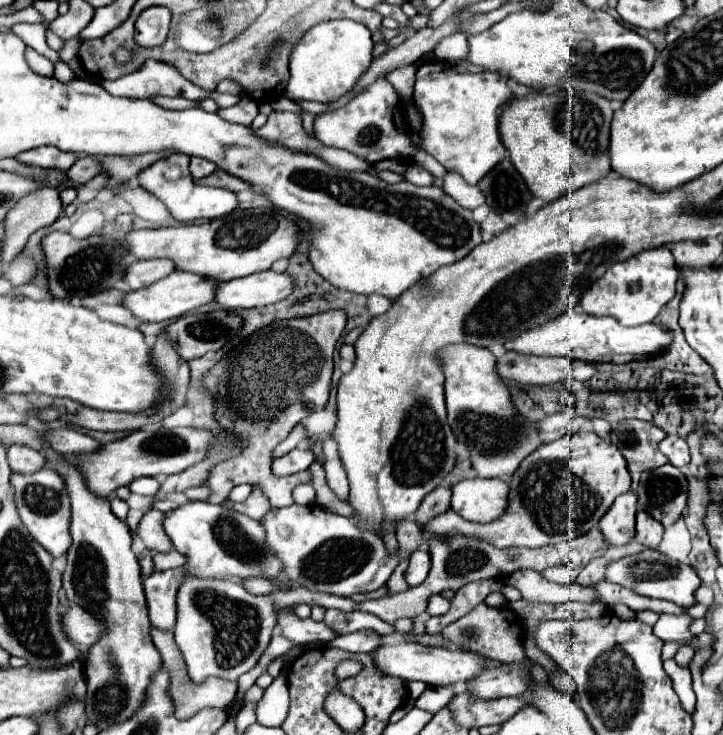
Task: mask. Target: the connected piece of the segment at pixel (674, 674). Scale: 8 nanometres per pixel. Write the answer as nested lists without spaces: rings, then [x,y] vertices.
[[[665,660],[663,662],[665,672],[669,674],[671,682],[673,682],[673,690],[677,692],[681,706],[687,712],[693,712],[695,708],[695,694],[693,694],[693,686],[691,686],[691,672],[683,666],[679,666],[675,660]]]

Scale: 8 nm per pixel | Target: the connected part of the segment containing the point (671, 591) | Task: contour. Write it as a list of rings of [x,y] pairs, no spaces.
[[[643,550],[637,556],[627,556],[627,558],[621,558],[613,564],[609,564],[605,578],[607,578],[607,582],[615,582],[629,590],[635,590],[637,594],[643,594],[649,598],[671,600],[683,608],[689,608],[695,604],[695,592],[701,586],[701,580],[697,576],[697,572],[693,570],[693,566],[671,560],[657,550]]]

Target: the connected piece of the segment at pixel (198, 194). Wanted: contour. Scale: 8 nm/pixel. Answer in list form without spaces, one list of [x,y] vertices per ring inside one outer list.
[[[171,154],[167,158],[161,158],[159,162],[147,166],[147,170],[143,170],[143,174],[137,176],[137,182],[147,192],[155,194],[169,208],[173,218],[177,218],[179,222],[193,222],[193,220],[201,220],[201,218],[205,218],[205,220],[221,218],[225,214],[231,214],[239,206],[237,196],[229,190],[223,190],[223,188],[201,190],[201,188],[197,188],[193,184],[191,172],[189,172],[189,156],[185,156],[185,154]]]

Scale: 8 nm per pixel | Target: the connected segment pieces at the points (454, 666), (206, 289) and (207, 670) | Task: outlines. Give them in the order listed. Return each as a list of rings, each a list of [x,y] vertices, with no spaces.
[[[403,642],[393,646],[379,646],[373,652],[373,664],[381,674],[387,676],[399,676],[407,682],[419,680],[427,686],[441,686],[441,684],[455,684],[455,682],[467,682],[475,678],[483,666],[483,656],[475,652],[461,652],[461,650],[447,650],[447,648],[431,648],[415,642]]]
[[[171,272],[169,276],[153,282],[147,288],[135,290],[125,294],[123,298],[123,308],[129,310],[129,314],[141,322],[165,322],[165,320],[173,320],[179,318],[203,304],[209,304],[213,300],[215,294],[215,280],[207,280],[201,278],[197,274],[189,274],[189,272]]]
[[[187,578],[177,594],[175,642],[185,658],[189,678],[195,684],[203,684],[209,676],[237,682],[241,674],[259,662],[263,650],[267,650],[277,608],[295,603],[317,604],[325,609],[334,608],[346,612],[356,610],[356,602],[351,598],[313,592],[305,587],[287,592],[277,590],[267,596],[253,596],[243,588],[241,582]]]

